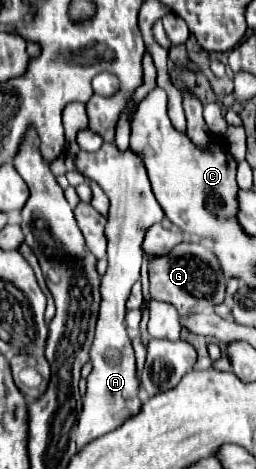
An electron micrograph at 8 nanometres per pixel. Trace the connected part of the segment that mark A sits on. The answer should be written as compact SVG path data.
M104 143L96 153L76 155L76 165L86 177L96 181L110 199L110 217L106 225L108 271L100 283L100 313L96 321L94 341L88 353L92 373L86 379L86 395L82 397L82 413L76 425L76 449L82 449L90 441L118 429L142 407L142 401L138 397L136 359L126 333L124 313L130 289L140 279L144 231L152 223L160 223L164 213L154 199L144 165L140 163L140 159L136 159L136 155L132 155L130 149L126 153L120 153L114 143Z

